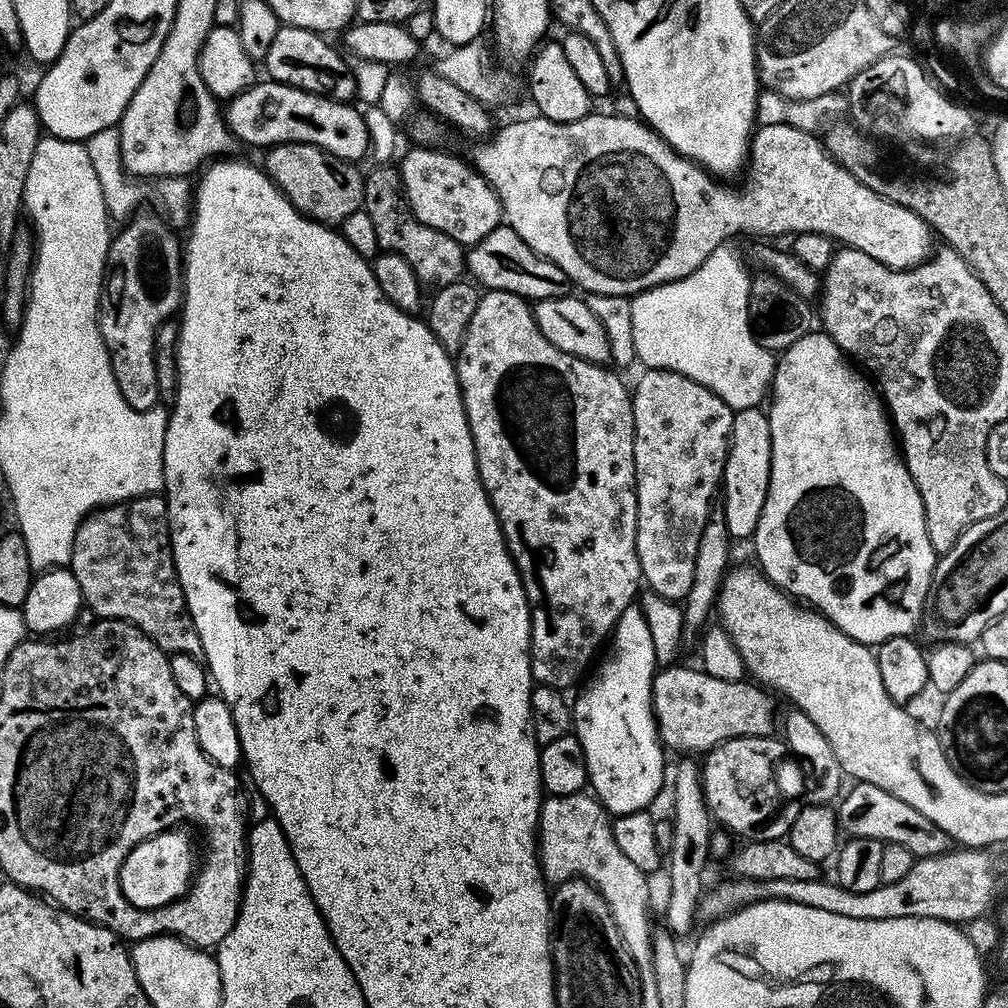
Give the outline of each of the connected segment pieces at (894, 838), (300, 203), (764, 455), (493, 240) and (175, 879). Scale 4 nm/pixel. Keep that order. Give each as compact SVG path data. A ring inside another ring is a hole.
M859 782L851 785L853 788L843 793L838 807L838 823L841 833L848 838L870 838L884 844L897 844L906 846L910 854L917 858L937 856L943 852L953 851L954 841L949 836L941 835L937 842L932 836L904 836L904 827L908 824L910 810L902 802L902 798L894 798L894 794L882 790L882 786L862 784Z
M275 144L267 149L268 157L262 161L272 181L288 201L303 216L316 220L319 224L329 226L343 226L350 214L361 211L364 206L364 176L359 172L355 163L338 158L318 146L309 144Z
M744 406L739 409L732 417L732 433L728 439L728 457L724 463L724 479L722 481L722 500L724 496L724 505L722 511L724 514L724 521L726 522L726 530L732 535L733 541L740 542L747 538L755 537L756 527L758 526L758 518L762 514L762 506L766 506L766 494L770 486L770 470L772 469L772 439L770 438L770 422L768 421L767 411L760 406Z
M510 226L490 230L482 242L471 245L466 252L466 272L477 285L494 292L513 292L529 302L553 300L569 295L573 291L572 279L554 266L546 257L538 255Z
M184 830L160 832L157 836L146 838L126 858L120 867L120 889L122 894L135 908L161 908L163 904L172 904L188 891L194 875L194 856L192 860L192 840Z

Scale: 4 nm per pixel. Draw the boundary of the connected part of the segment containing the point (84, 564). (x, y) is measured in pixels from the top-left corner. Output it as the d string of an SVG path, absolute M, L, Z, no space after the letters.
M153 494L151 496L135 496L133 500L122 500L119 504L110 504L101 506L96 511L91 512L84 521L78 526L74 534L74 546L72 547L71 572L78 580L78 586L81 587L81 598L86 605L87 611L93 612L93 617L101 620L125 620L130 622L138 630L142 630L159 646L164 652L169 654L177 652L178 654L190 654L195 660L203 661L204 651L202 650L202 638L198 638L198 630L194 626L192 616L186 606L186 598L182 590L182 582L178 578L178 570L174 562L172 553L172 532L168 528L168 502L163 495Z

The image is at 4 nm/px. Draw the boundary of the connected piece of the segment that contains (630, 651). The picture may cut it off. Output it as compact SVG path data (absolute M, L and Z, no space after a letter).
M633 602L629 608L622 610L615 628L610 633L610 645L612 653L600 664L600 673L592 680L592 685L581 694L572 704L572 718L574 721L574 735L580 741L584 757L586 758L586 770L588 771L588 784L590 785L591 795L600 801L602 807L606 809L609 817L625 816L651 809L652 799L660 792L660 787L664 784L664 756L666 749L660 743L660 731L656 728L656 715L652 713L652 680L658 671L656 655L654 654L654 642L650 639L650 629L646 623L646 614L642 614L639 603Z

